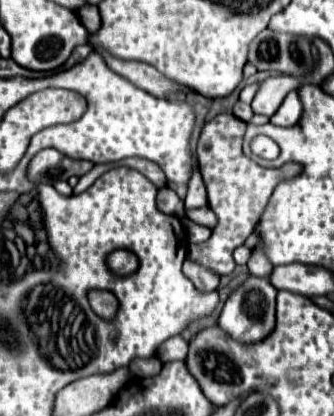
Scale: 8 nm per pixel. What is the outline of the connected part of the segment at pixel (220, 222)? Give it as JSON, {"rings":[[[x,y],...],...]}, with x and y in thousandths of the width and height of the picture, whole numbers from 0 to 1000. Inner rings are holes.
{"rings":[[[662,272],[626,296],[614,296],[596,344],[590,344],[590,382],[596,382],[596,411],[608,421],[614,450],[620,450],[620,478],[626,498],[650,517],[650,541],[632,560],[632,570],[614,584],[572,589],[566,623],[578,632],[596,632],[650,661],[680,661],[704,647],[698,603],[734,584],[734,575],[757,560],[763,536],[775,531],[781,507],[793,502],[817,454],[835,445],[853,421],[895,421],[901,397],[859,392],[835,406],[799,406],[757,392],[746,377],[728,373],[722,344],[734,320],[734,291]]]}

